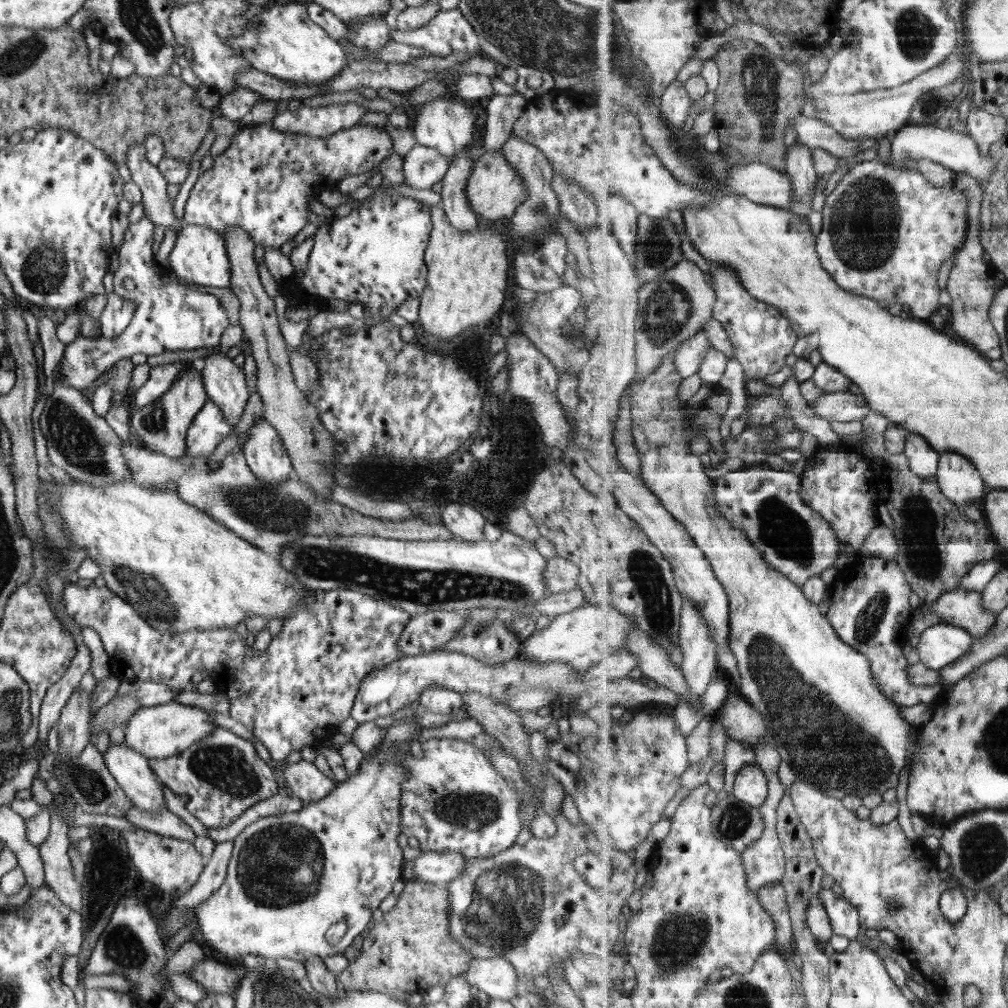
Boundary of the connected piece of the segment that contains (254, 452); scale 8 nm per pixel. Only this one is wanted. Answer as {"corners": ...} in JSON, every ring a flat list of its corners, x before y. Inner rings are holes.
{"corners":[[263,416,258,422,254,422,254,425,252,425,249,430,250,435,243,444,242,449,250,471,252,471,259,480,262,480,264,484,272,487,286,482,290,477,293,466,290,455,288,455,284,443,282,443,278,431,276,431]]}

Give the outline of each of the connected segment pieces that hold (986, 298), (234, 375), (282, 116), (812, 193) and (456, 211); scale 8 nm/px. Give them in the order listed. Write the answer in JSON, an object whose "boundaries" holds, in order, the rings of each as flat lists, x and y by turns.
{"boundaries":[[[959,171,958,174,960,174,960,178,956,180,956,186,966,190,967,198,970,200,968,212,971,212,973,231,969,235,967,246,956,255,951,278,948,282,948,291,953,297,951,311,954,315,954,327,960,336,966,336,968,340,972,340,974,347,980,351,984,350,984,354,990,359,1003,358,1005,351,1003,350,1001,335,994,324,991,312,998,293,1005,284,996,280,997,269,992,262,986,260,989,253,982,242,981,217,983,216,986,190,984,190,982,180,978,177]],[[219,353,204,357,200,370,208,400,222,409,232,425,232,434,235,434,249,397,243,368,238,367,225,353]],[[346,102,318,107,300,106,294,112,282,112,273,118,274,130,290,134,327,137,352,128,368,112,362,104]],[[798,140,798,143,792,145,788,172,797,191,795,202,789,209,807,218,807,215,812,212,810,207,816,198,818,180,823,175,816,170,814,150,809,144]],[[470,144,451,158,449,169,442,179,440,192,442,195,440,206,445,210,449,224,463,232,477,229,477,215,472,211,466,194,466,184,474,166,472,157,474,147,474,144]]]}

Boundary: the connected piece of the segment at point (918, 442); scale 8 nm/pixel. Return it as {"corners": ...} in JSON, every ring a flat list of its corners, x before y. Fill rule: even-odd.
{"corners":[[911,431,906,450,911,460,912,469,916,473,925,478,940,474,943,454,926,436]]}

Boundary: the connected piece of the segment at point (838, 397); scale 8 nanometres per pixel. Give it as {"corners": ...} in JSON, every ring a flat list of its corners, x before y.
{"corners":[[849,390,826,394,812,407,832,423,836,420,862,421,873,411,866,394,854,394]]}

